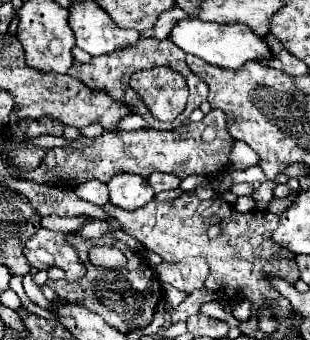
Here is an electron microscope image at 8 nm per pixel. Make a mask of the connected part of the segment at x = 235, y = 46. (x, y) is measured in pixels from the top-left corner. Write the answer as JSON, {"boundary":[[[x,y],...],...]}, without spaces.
{"boundary":[[[184,18],[176,22],[170,32],[170,40],[178,44],[186,54],[194,54],[204,62],[220,68],[240,68],[248,60],[270,60],[272,52],[266,42],[266,36],[258,36],[246,24],[214,24],[202,22],[198,18]]]}

